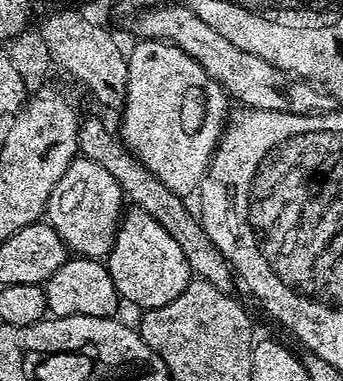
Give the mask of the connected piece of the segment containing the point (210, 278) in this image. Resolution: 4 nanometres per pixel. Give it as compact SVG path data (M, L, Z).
M100 120L80 121L80 151L79 155L85 160L98 162L110 174L114 174L114 182L124 191L125 197L132 200L139 211L150 214L174 242L182 249L182 254L186 254L186 262L190 266L193 277L210 282L210 286L218 286L218 290L231 293L232 287L237 287L238 280L232 271L232 265L229 264L225 256L210 242L210 234L206 234L204 225L200 223L197 213L187 208L185 197L180 196L174 190L162 186L162 182L156 178L154 173L146 170L144 161L137 156L132 155L127 148L122 146L121 139Z

